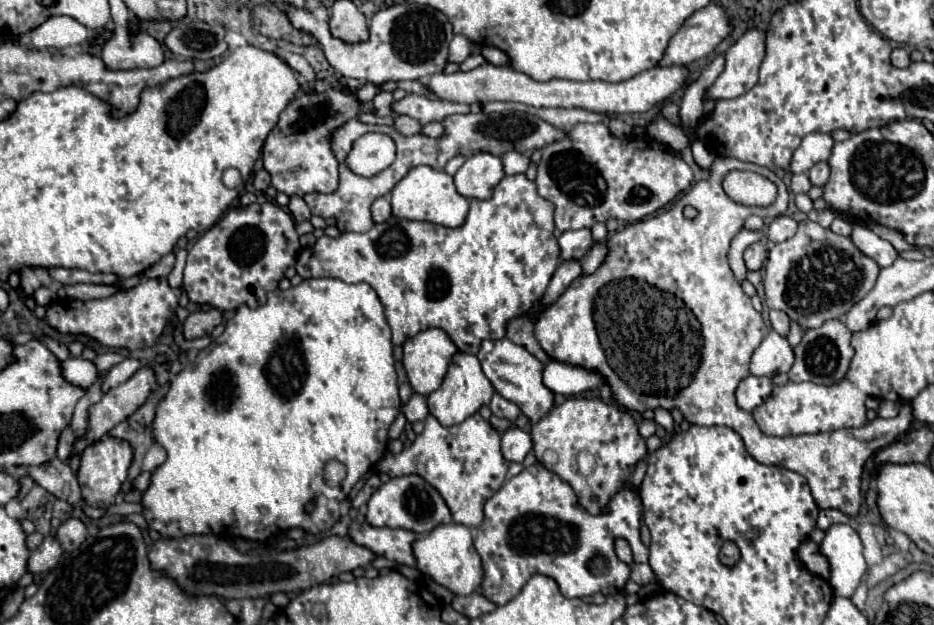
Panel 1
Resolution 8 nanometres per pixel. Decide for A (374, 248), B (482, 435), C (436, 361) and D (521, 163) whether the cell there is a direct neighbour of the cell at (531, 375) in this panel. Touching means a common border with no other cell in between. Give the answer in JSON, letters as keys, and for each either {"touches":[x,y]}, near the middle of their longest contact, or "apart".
{"A":{"touches":[486,339]},"B":"apart","C":"apart","D":"apart"}

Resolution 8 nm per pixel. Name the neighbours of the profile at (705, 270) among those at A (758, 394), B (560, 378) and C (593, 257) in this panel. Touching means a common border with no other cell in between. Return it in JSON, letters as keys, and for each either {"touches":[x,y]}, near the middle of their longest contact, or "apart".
{"A":{"touches":[736,399]},"B":{"touches":[581,367]},"C":{"touches":[601,262]}}

